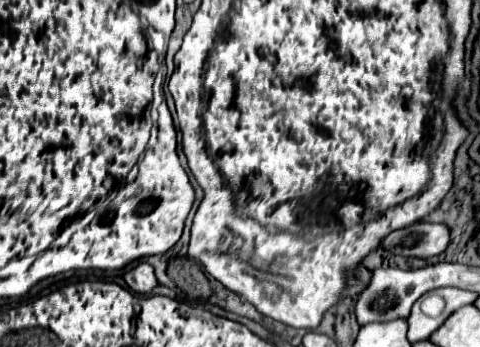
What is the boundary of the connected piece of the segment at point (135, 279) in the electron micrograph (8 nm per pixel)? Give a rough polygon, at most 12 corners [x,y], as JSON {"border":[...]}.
{"border":[[139,262],[123,278],[137,294],[157,286],[153,266]]}

